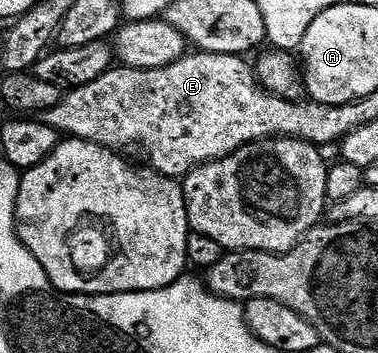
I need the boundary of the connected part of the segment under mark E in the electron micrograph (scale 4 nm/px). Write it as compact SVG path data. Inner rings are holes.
M191 52L177 61L171 62L168 66L162 66L156 70L133 70L130 68L112 68L106 70L93 84L85 84L76 90L66 91L63 99L53 108L49 108L43 115L41 121L49 124L49 128L57 128L60 135L80 138L86 142L95 142L99 146L114 147L116 151L127 152L130 146L143 146L143 154L147 157L146 165L157 173L163 174L166 178L182 179L184 176L196 170L198 166L206 166L209 162L218 162L220 158L228 158L233 152L237 152L250 142L266 142L268 138L299 138L302 142L310 142L320 148L326 148L330 142L338 143L347 137L343 130L343 109L340 106L330 106L304 100L294 102L282 98L279 94L273 94L266 87L260 85L258 77L253 69L252 63L246 57L238 54L205 54L202 52Z

